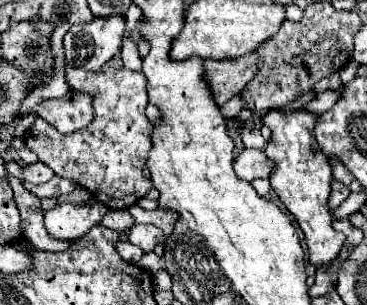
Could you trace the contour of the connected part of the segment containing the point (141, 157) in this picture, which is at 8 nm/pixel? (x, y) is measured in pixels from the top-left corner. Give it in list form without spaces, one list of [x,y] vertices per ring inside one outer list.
[[[67,66],[67,80],[71,90],[89,92],[95,96],[95,120],[71,134],[61,134],[57,128],[47,124],[45,120],[35,120],[33,128],[29,130],[25,138],[27,148],[31,148],[39,156],[39,160],[45,162],[55,174],[69,178],[75,184],[87,188],[99,202],[107,204],[109,208],[133,206],[139,198],[143,198],[153,188],[151,180],[147,180],[141,172],[151,152],[151,130],[153,130],[151,122],[145,116],[145,106],[149,102],[147,78],[143,76],[143,72],[133,72],[127,68],[105,68],[99,72],[87,72],[83,68]]]

